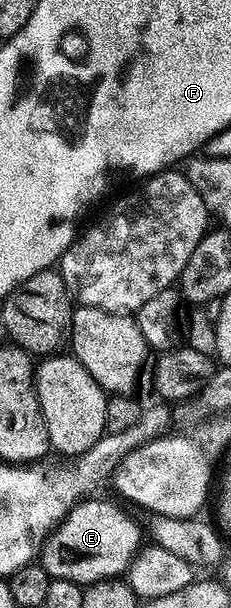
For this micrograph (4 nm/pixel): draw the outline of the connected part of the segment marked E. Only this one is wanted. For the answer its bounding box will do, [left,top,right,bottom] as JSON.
[41,497,139,585]

